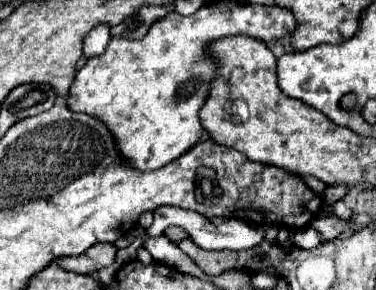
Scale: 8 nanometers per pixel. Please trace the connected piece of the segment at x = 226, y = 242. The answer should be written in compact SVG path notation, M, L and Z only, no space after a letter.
M158 207L154 211L154 223L148 227L148 235L162 235L166 227L182 227L196 245L204 249L230 249L230 251L242 251L242 249L252 249L264 239L264 229L244 223L242 219L232 219L232 217L220 217L220 219L208 219L204 215L198 215L196 211L180 209L180 207Z

